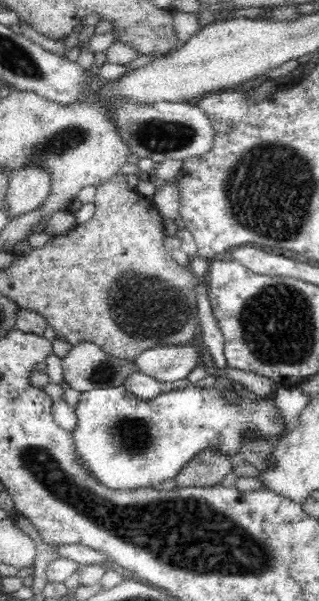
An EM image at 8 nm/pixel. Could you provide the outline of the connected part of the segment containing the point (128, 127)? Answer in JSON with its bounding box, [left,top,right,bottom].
[112,102,216,162]

